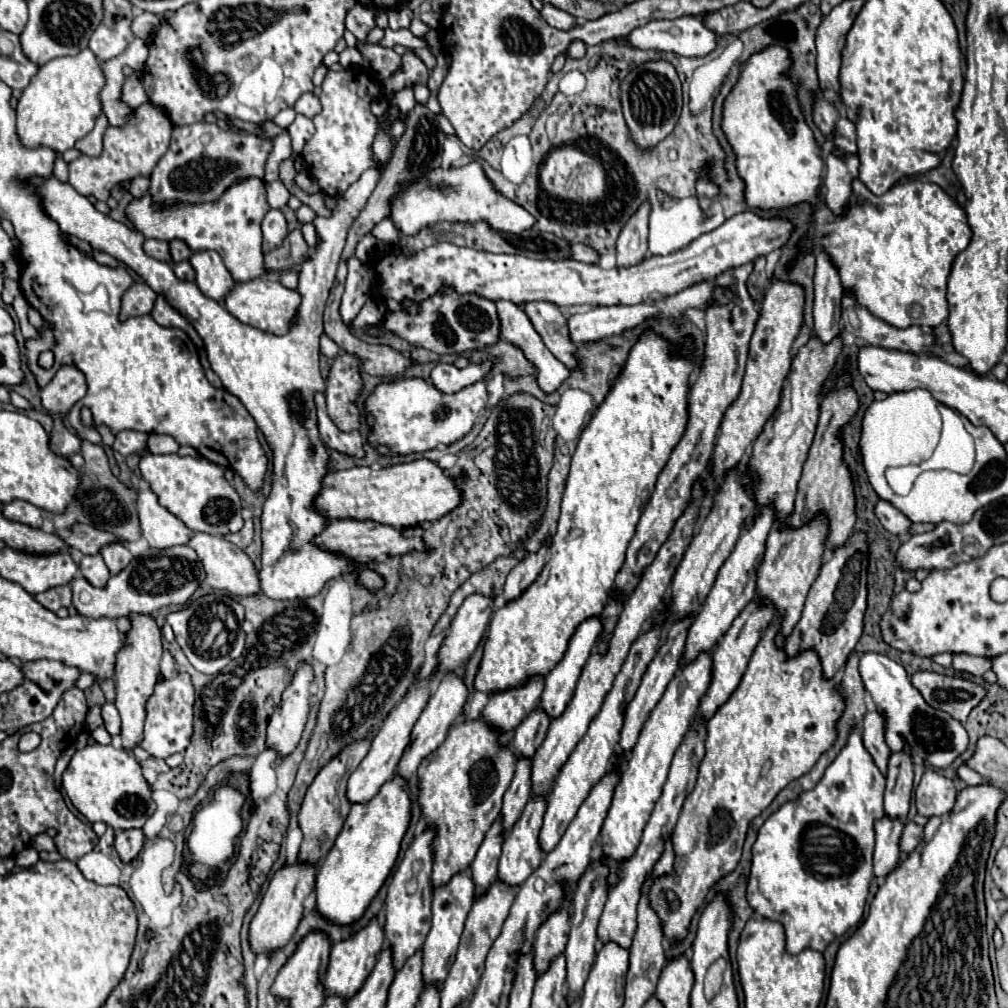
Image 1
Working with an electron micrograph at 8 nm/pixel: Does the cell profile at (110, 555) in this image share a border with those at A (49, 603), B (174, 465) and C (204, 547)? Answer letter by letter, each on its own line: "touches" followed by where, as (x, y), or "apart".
A: apart
B: apart
C: apart

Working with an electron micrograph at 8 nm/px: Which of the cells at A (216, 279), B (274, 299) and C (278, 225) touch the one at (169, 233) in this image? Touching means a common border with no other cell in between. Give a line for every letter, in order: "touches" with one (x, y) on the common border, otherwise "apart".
A: touches (220, 258)
B: touches (251, 278)
C: touches (261, 230)

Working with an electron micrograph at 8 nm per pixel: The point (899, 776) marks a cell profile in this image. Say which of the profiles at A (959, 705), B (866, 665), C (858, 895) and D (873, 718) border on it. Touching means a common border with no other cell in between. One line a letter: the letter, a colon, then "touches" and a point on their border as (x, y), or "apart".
A: apart
B: touches (902, 750)
C: touches (883, 795)
D: touches (887, 763)

